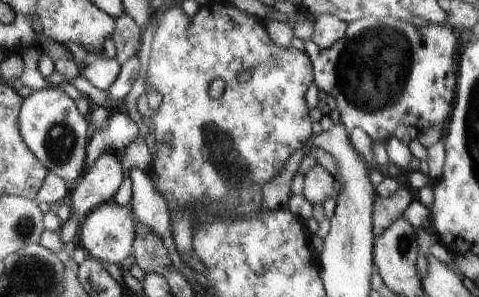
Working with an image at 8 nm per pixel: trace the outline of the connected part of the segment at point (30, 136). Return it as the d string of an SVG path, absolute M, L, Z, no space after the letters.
M61 86L34 91L24 99L18 117L19 131L32 154L71 187L80 180L85 170L85 158L90 138L89 117L80 114L76 103Z

